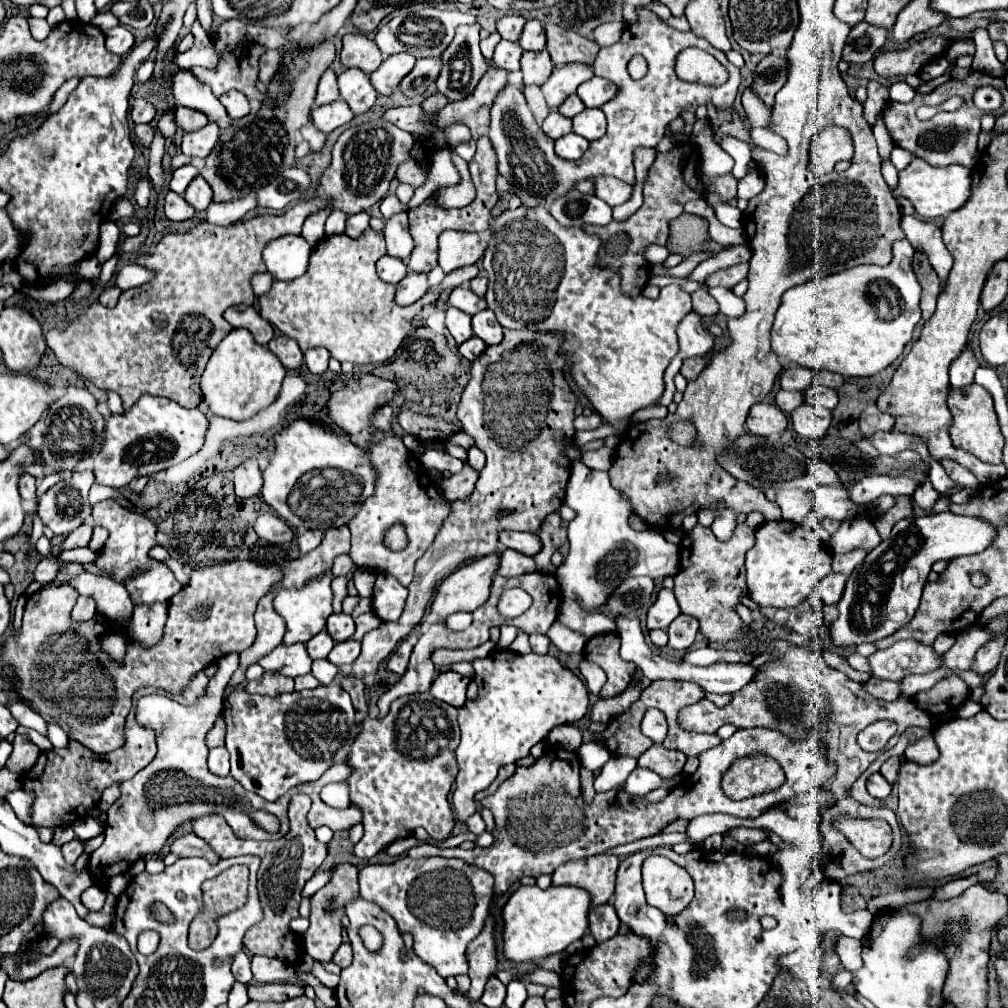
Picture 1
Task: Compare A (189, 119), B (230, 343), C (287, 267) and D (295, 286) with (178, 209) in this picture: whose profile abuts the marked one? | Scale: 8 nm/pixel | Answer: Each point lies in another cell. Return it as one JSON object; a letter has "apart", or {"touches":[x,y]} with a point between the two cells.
{"A":"apart","B":"apart","C":"apart","D":"apart"}

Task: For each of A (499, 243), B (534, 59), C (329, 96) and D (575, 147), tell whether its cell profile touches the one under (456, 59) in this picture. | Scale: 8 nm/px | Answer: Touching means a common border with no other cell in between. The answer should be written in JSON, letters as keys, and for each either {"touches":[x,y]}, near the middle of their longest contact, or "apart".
{"A":"apart","B":"apart","C":"apart","D":"apart"}

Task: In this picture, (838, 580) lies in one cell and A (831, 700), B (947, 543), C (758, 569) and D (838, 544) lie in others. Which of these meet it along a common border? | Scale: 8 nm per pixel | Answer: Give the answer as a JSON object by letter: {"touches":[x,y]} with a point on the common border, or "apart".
{"A":"apart","B":{"touches":[843,591]},"C":{"touches":[823,577]},"D":"apart"}

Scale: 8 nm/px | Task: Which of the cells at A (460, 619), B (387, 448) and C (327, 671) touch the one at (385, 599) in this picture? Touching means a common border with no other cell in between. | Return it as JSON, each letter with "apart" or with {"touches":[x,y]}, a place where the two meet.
{"A":"apart","B":{"touches":[394,577]},"C":"apart"}

